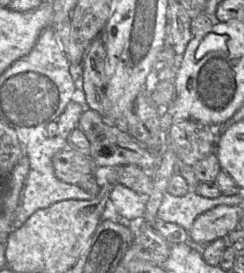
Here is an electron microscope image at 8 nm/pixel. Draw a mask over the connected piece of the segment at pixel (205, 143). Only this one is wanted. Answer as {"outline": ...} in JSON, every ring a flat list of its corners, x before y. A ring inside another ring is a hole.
{"outline":[[192,119,177,121,170,127,172,148,183,164,193,167,216,152,219,134,214,128]]}

